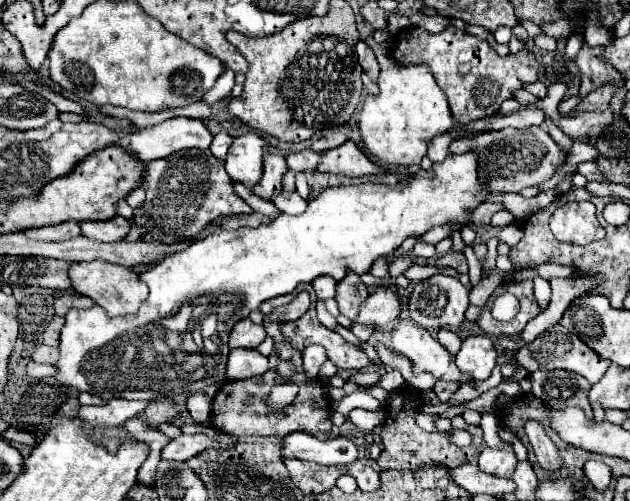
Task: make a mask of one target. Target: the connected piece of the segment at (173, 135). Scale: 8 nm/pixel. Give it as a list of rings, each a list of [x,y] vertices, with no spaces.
[[[171,118],[131,134],[129,140],[129,150],[139,162],[151,162],[187,148],[209,148],[213,134],[201,120]]]

